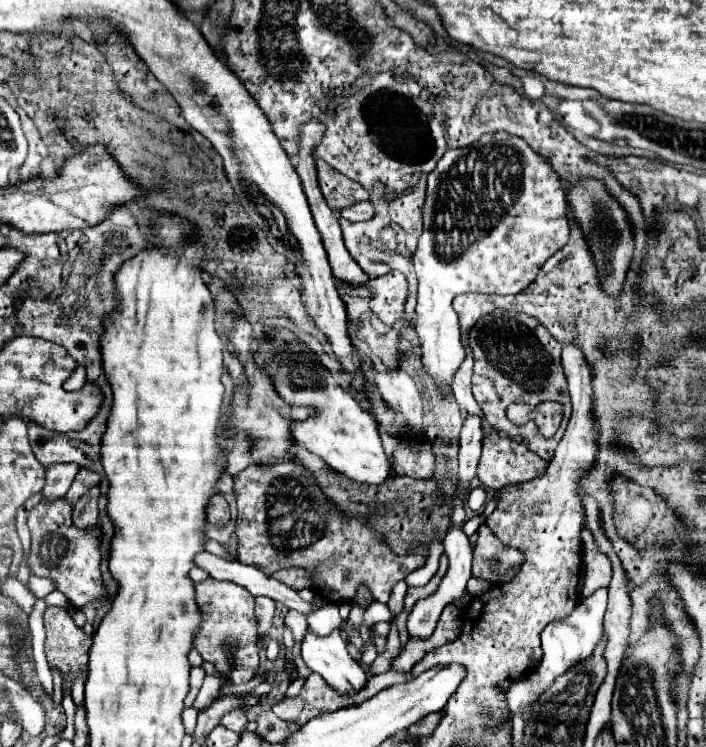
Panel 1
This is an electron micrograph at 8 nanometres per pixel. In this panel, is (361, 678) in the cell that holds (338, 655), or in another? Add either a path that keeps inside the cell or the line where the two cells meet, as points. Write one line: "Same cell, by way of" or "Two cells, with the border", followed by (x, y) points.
Same cell, by way of (346, 668)

